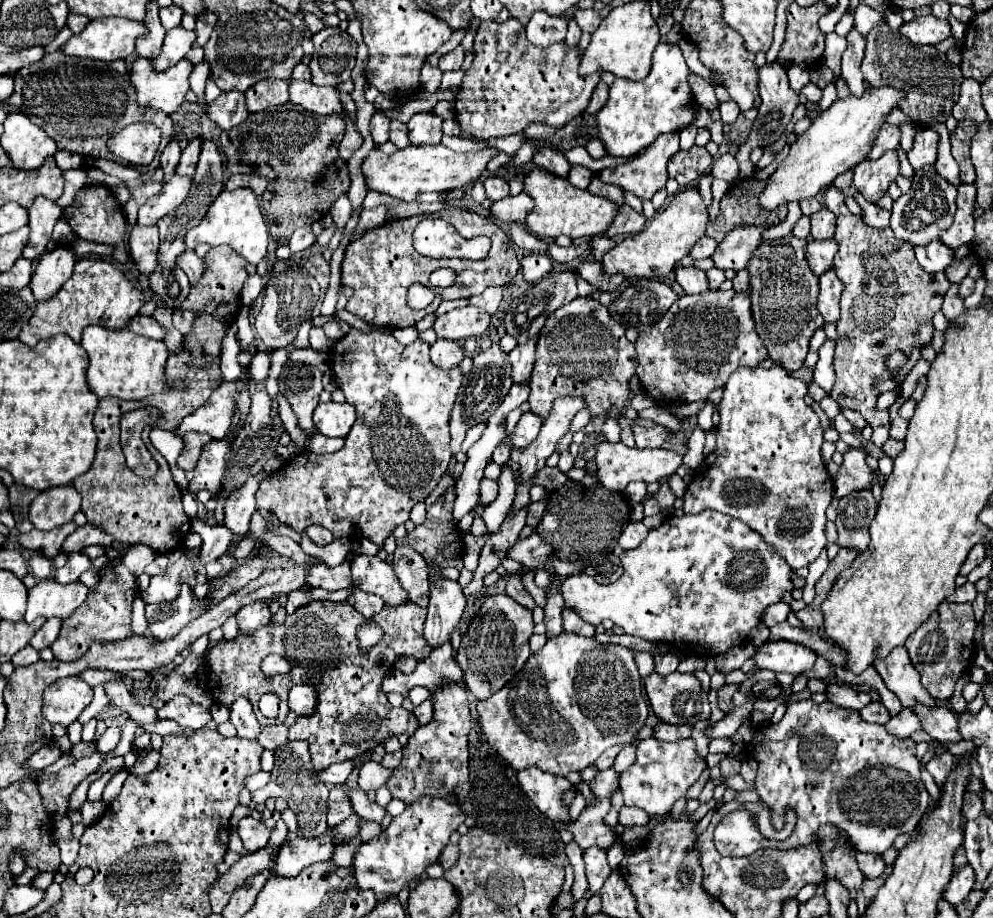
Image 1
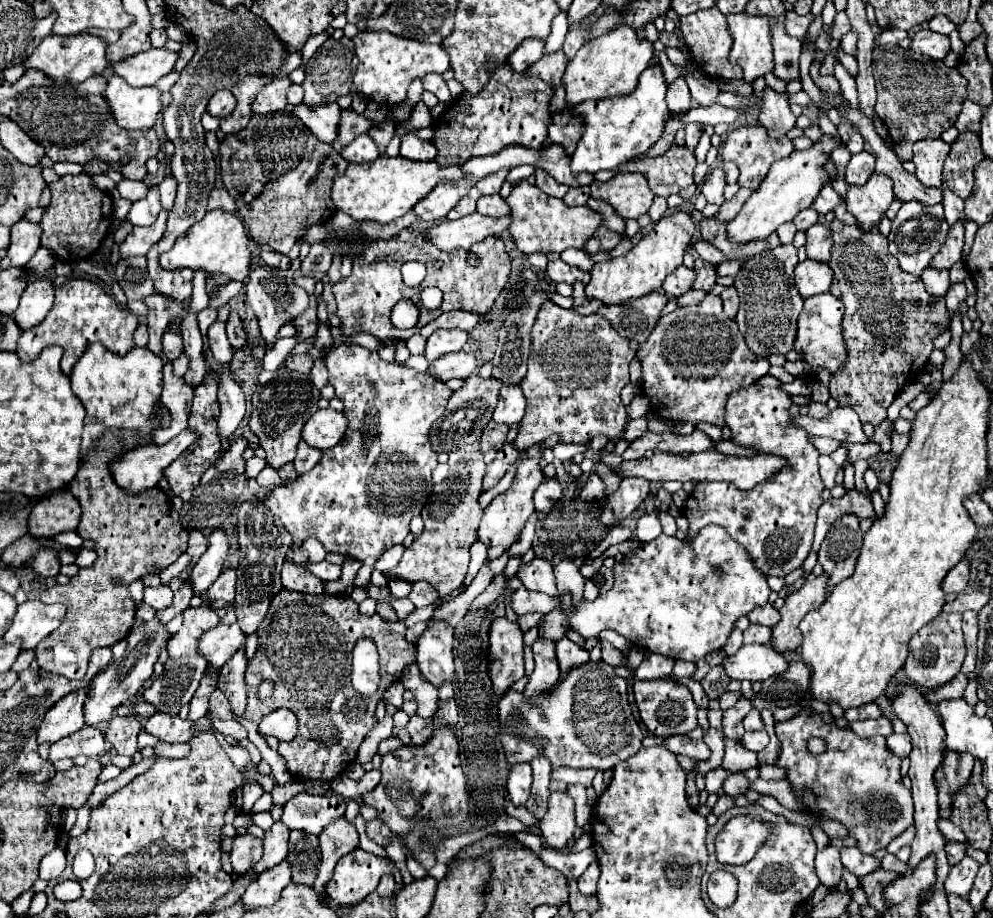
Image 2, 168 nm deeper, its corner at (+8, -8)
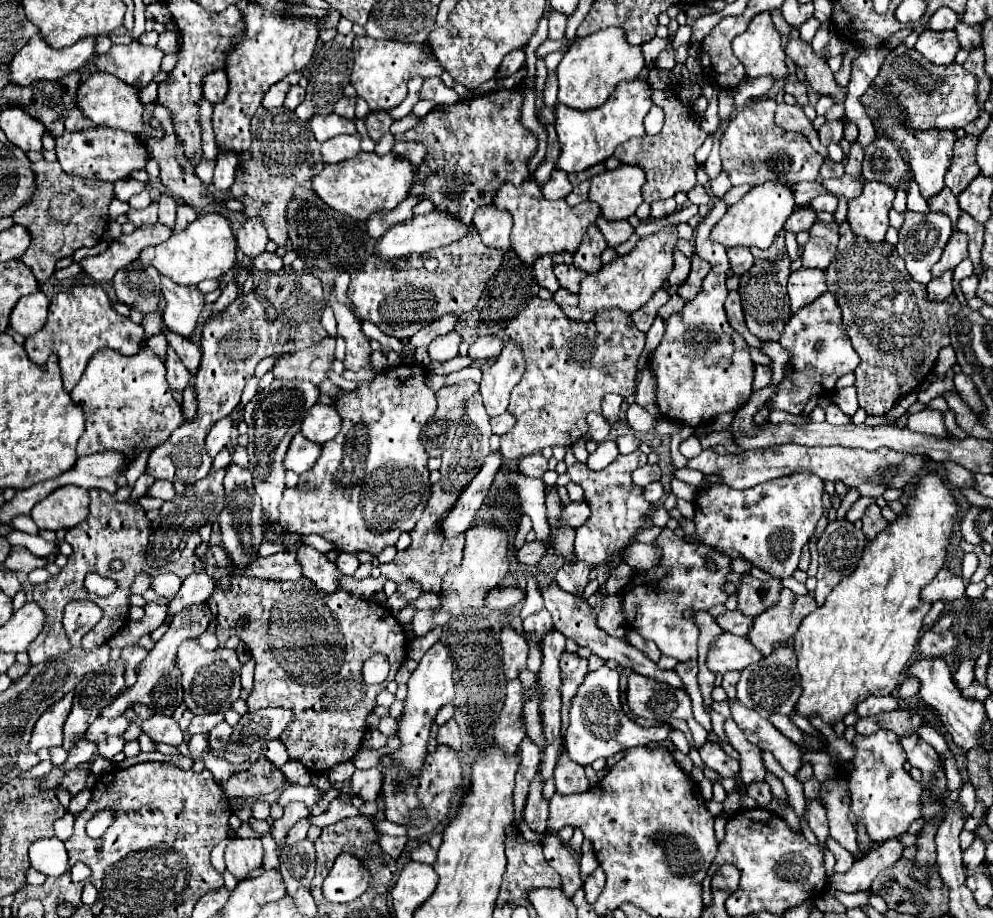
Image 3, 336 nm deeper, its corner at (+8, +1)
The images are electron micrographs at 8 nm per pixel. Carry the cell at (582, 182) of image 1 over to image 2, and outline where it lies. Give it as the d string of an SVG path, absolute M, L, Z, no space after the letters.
M571 187L567 191L567 195L563 197L563 201L573 207L573 205L585 205L589 199L589 187Z

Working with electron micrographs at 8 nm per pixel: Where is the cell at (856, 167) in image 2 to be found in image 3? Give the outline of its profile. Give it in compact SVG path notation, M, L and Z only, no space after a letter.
M841 176L841 178L829 178L829 180L823 180L823 186L829 194L833 196L845 196L847 200L851 198L857 198L857 194L861 194L863 190L863 184L865 184L865 178L863 176Z

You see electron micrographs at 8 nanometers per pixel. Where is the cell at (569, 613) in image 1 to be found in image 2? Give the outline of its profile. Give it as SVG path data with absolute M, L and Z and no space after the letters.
M567 637L557 643L555 653L557 653L561 677L565 677L573 667L581 667L581 665L589 663L589 653L587 653L581 645L575 645L575 643L573 643L571 639L567 639Z

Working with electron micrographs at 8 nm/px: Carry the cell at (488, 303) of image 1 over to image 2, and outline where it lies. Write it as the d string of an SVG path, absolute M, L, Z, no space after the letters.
M449 311L449 313L441 313L431 323L421 327L419 333L421 333L423 339L427 339L437 329L463 329L463 331L471 331L477 325L477 321L479 321L479 315L475 315L475 313L471 315L467 311Z

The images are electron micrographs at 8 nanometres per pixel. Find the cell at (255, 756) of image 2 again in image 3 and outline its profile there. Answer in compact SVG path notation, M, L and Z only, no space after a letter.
M203 752L202 760L205 767L215 776L217 782L224 784L230 776L230 773L247 770L252 764L232 764L224 759L219 759L208 753Z

